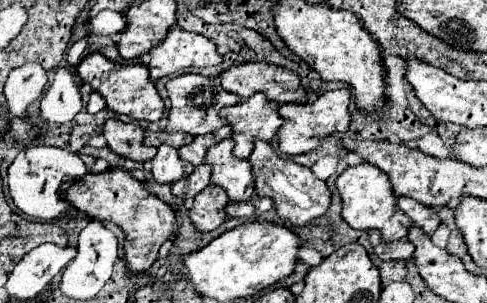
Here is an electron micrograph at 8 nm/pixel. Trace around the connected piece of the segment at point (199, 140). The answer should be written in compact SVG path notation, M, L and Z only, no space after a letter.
M226 124L226 126L222 126L218 132L212 132L212 134L206 134L206 136L196 136L196 138L192 140L192 144L182 146L182 150L178 150L178 156L180 156L182 160L198 166L198 164L204 162L206 150L208 150L210 146L218 144L220 140L228 138L230 134L232 134L232 128L230 128L230 124Z

